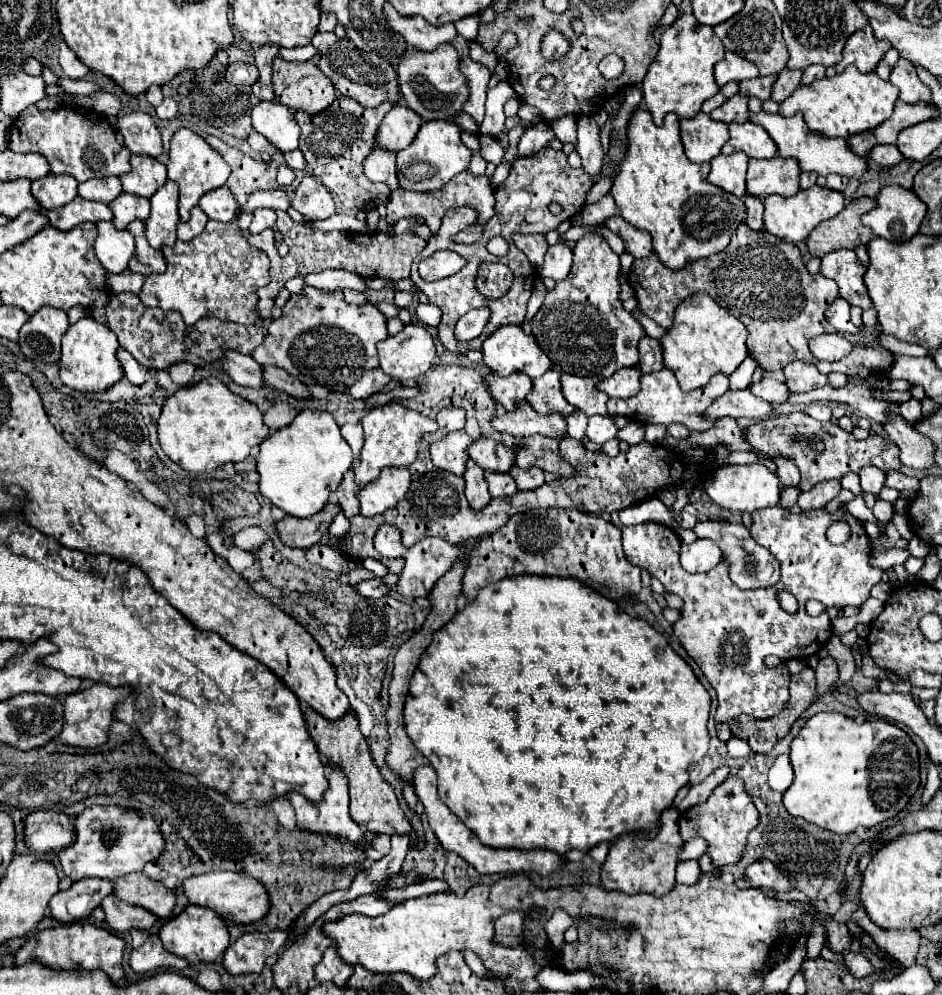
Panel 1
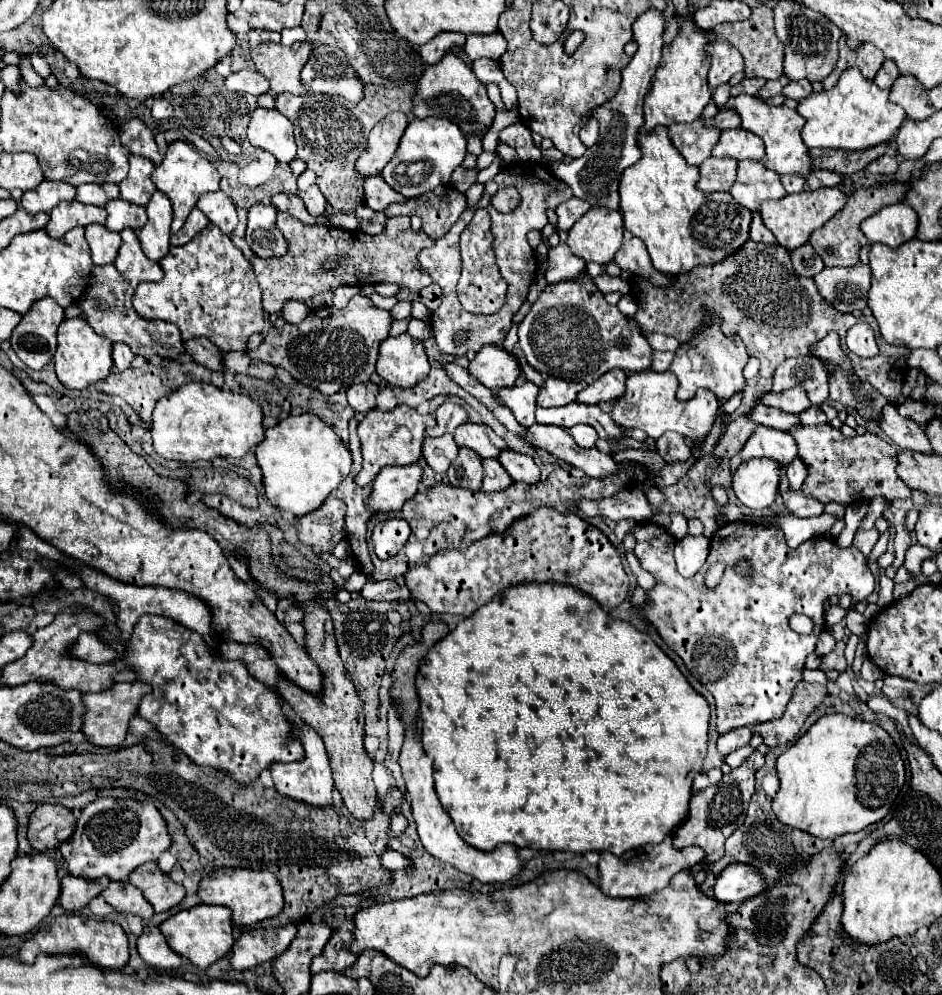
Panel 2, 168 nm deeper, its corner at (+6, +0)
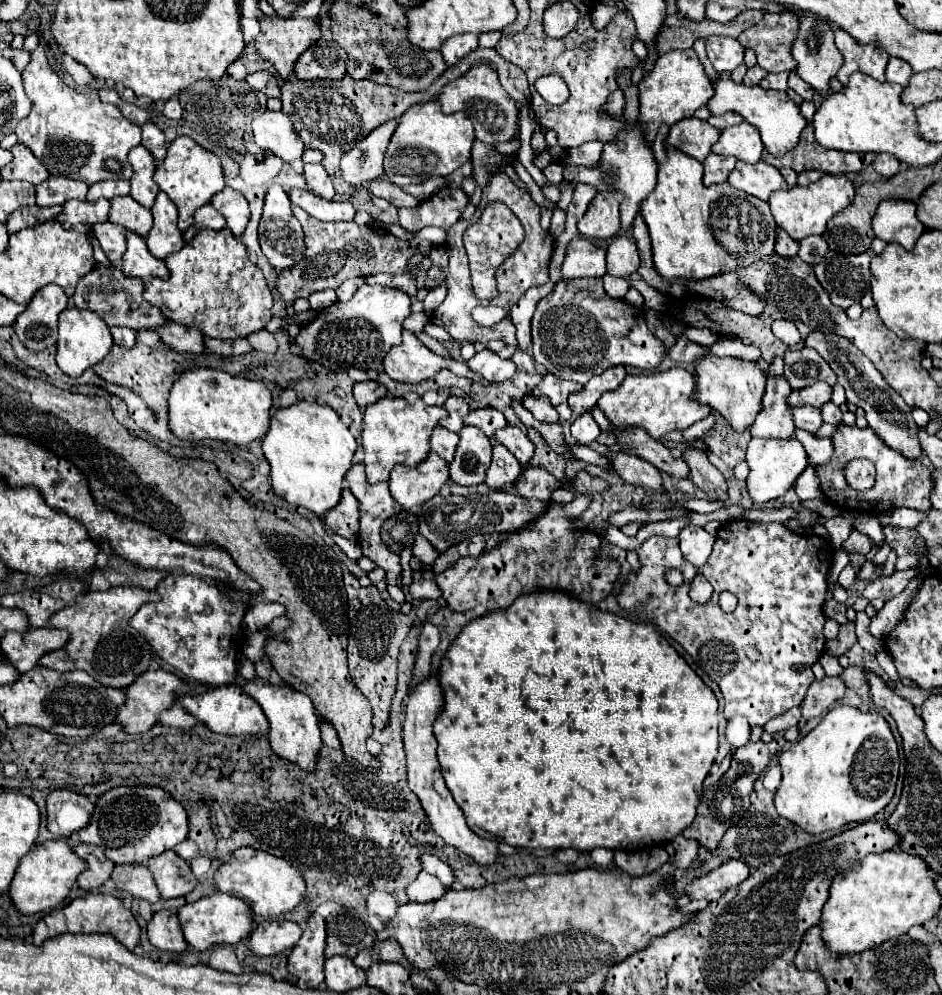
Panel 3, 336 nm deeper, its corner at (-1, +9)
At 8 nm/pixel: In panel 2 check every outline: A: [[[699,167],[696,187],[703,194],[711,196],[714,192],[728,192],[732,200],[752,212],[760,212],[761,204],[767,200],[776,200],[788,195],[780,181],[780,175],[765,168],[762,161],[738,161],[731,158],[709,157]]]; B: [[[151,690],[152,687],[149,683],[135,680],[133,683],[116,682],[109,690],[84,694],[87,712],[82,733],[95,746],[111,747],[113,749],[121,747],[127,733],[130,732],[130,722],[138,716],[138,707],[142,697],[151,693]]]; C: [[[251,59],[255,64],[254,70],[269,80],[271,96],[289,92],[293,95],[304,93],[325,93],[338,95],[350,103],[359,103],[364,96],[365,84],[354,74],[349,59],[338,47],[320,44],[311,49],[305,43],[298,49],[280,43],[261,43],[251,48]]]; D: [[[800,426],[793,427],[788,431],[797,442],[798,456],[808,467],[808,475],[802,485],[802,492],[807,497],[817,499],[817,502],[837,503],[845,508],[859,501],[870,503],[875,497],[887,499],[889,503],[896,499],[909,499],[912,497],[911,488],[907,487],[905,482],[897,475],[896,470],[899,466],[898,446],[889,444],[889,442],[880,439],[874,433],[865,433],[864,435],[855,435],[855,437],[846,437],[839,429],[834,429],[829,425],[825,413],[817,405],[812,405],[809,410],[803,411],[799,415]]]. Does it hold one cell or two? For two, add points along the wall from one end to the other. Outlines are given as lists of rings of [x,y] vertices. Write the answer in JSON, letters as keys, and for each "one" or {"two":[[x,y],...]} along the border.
{"A":{"two":[[737,162],[735,178],[728,192]]},"B":"one","C":{"two":[[311,49],[299,74],[300,83],[307,91]]},"D":{"two":[[801,424],[815,424],[828,424]]}}

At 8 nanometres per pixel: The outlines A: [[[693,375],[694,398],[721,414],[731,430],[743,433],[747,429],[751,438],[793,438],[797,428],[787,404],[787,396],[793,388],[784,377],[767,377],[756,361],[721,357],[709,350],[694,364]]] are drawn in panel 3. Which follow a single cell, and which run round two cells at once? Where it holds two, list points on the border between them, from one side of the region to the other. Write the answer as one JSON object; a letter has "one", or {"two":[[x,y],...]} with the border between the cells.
{"A":{"two":[[767,377],[761,407],[748,429]]}}

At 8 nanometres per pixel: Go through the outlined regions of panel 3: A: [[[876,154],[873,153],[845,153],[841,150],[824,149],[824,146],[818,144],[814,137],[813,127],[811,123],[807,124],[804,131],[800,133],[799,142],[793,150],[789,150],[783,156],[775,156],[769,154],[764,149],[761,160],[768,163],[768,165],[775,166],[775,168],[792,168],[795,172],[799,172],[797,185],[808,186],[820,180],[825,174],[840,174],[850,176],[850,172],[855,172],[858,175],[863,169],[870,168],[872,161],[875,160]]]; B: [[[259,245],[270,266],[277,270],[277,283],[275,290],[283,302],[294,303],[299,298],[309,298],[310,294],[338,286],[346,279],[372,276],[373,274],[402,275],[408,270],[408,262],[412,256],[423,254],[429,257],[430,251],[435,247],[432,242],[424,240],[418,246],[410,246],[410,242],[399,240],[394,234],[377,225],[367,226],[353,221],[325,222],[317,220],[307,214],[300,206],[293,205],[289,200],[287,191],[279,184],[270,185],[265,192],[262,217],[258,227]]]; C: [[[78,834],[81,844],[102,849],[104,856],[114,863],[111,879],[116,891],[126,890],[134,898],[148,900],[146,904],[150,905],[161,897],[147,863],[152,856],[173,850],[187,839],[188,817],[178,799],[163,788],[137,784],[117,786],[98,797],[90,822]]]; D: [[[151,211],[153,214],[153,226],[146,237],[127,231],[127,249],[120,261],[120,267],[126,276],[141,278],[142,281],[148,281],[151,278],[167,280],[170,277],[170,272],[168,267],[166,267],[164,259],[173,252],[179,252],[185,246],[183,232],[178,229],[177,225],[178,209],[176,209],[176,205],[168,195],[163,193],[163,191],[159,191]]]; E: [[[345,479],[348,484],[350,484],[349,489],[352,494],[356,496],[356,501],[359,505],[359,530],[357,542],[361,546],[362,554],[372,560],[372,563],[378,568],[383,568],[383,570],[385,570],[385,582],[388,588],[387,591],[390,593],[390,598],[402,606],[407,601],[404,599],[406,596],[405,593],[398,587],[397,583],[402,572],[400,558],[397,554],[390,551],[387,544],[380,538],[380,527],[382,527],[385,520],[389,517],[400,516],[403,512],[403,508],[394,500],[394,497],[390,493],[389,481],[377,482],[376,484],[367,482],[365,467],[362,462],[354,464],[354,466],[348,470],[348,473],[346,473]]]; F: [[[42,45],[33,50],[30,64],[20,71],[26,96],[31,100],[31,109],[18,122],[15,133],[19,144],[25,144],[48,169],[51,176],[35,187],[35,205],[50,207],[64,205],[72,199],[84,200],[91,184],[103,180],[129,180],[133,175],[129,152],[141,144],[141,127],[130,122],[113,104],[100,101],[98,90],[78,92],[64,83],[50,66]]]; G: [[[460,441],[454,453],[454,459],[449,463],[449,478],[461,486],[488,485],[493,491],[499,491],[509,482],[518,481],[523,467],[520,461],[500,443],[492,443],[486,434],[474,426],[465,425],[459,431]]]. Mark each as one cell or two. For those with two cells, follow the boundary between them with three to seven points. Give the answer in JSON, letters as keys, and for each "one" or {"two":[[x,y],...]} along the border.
{"A":{"two":[[799,173],[805,169],[819,169],[825,173]]},"B":{"two":[[292,204],[291,212],[301,225],[304,235],[304,248],[296,263],[278,272]]},"C":{"two":[[115,865],[136,863],[146,865]]},"D":{"two":[[145,237],[147,249],[153,255],[163,259]]},"E":"one","F":{"two":[[51,175],[72,177],[83,181],[88,187]]},"G":{"two":[[493,443],[491,460],[485,471],[485,481]]}}

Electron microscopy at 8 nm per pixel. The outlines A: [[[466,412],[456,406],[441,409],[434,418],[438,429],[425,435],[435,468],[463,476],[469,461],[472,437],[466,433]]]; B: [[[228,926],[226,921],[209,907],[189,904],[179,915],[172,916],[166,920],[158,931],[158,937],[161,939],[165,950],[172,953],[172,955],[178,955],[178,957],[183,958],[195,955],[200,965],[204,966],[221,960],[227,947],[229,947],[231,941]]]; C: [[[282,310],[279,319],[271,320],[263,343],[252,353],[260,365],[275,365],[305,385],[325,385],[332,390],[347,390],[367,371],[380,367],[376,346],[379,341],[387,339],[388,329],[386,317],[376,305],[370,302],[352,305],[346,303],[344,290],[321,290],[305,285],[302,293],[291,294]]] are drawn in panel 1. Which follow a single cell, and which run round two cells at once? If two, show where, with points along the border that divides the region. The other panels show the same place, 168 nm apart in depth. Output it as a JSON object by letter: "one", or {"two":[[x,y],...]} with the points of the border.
{"A":{"two":[[463,430],[454,430],[431,444]]},"B":"one","C":"one"}

